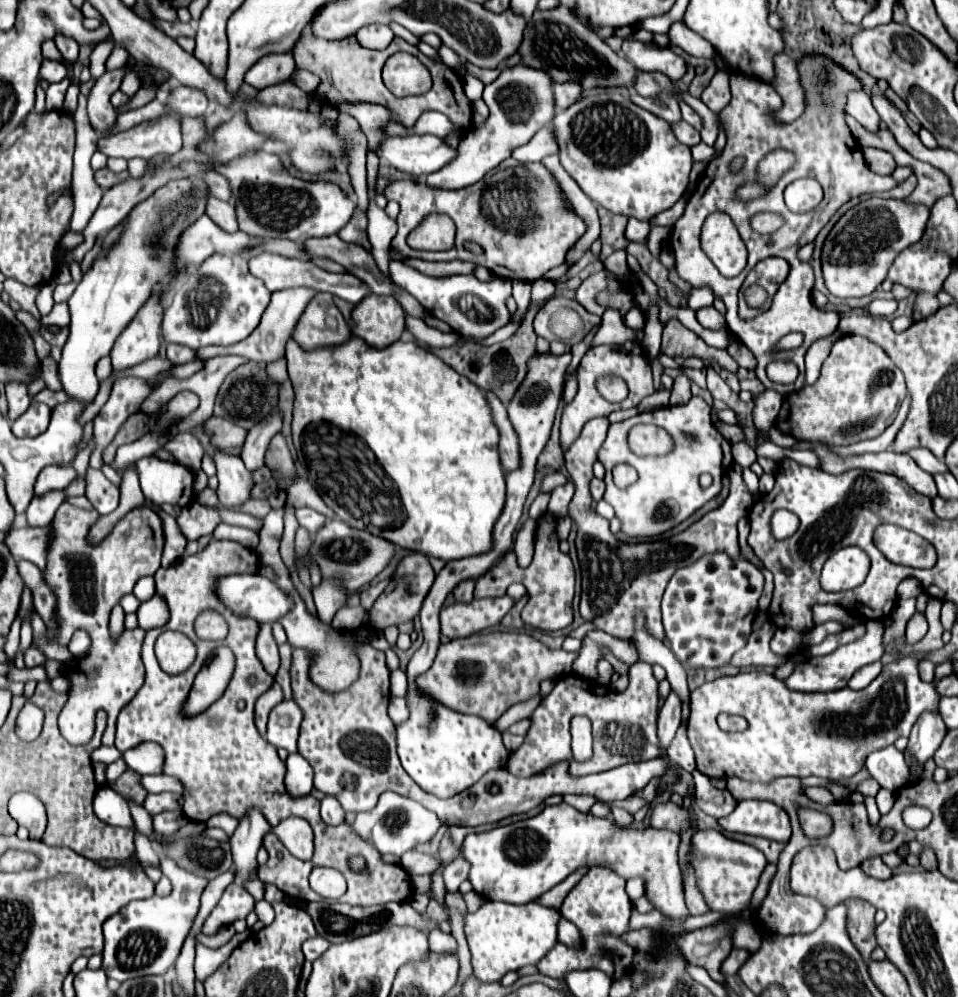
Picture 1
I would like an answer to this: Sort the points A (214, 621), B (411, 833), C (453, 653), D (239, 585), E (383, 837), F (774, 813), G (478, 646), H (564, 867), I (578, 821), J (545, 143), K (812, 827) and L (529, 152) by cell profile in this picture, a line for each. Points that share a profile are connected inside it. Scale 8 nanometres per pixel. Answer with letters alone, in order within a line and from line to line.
A
B E
C G
D
F
H I
J L
K

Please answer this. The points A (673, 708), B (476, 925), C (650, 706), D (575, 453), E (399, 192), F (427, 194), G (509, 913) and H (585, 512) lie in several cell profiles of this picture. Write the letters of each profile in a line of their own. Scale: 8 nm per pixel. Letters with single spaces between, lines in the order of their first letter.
A
B G
C
D H
E F

